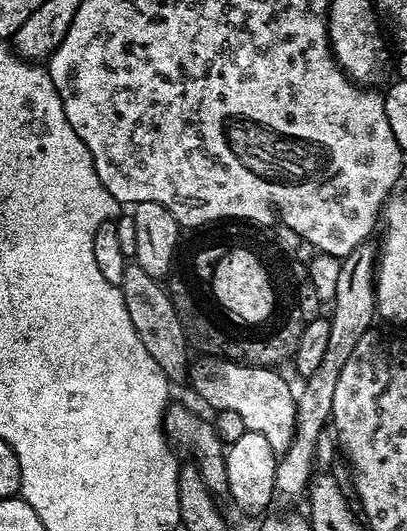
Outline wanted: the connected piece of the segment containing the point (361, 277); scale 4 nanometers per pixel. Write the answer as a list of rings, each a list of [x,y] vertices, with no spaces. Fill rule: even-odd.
[[[365,242],[355,248],[348,256],[341,259],[341,270],[338,275],[337,294],[331,305],[332,316],[328,320],[330,326],[330,342],[326,342],[326,354],[322,354],[322,362],[318,370],[310,374],[304,381],[304,389],[299,389],[296,397],[296,429],[287,452],[276,462],[276,496],[285,496],[288,500],[296,500],[305,495],[312,483],[316,464],[316,439],[329,427],[334,406],[334,390],[338,387],[338,374],[342,374],[342,366],[346,366],[346,358],[354,354],[356,344],[366,335],[372,319],[377,319],[376,311],[376,266],[378,248],[375,243]]]

